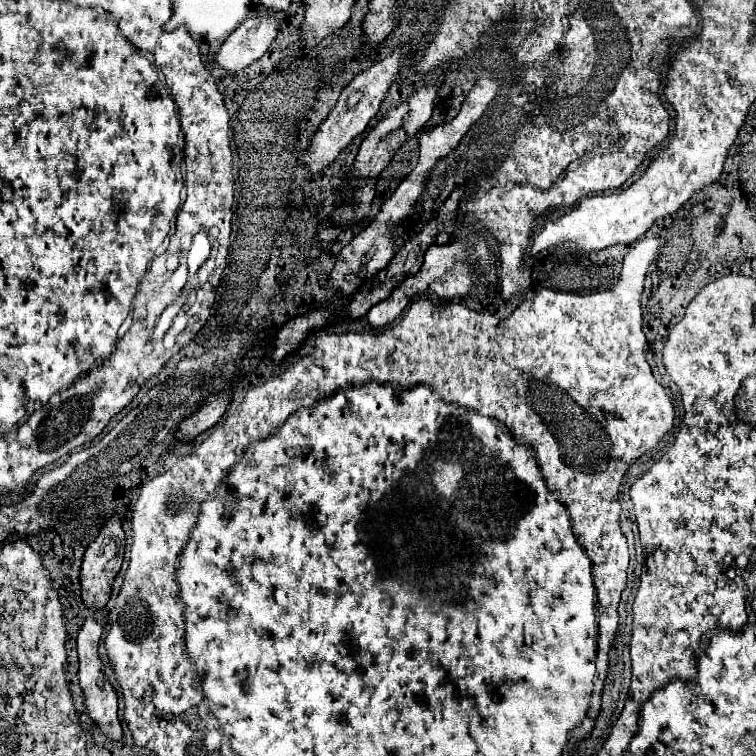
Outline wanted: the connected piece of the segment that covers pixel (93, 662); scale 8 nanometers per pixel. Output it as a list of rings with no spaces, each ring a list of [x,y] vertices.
[[[87,618],[85,624],[83,624],[81,630],[79,630],[79,636],[77,636],[79,686],[81,686],[83,696],[85,696],[85,708],[87,708],[89,718],[101,728],[101,732],[103,732],[107,738],[111,738],[111,740],[121,740],[123,730],[121,730],[121,722],[119,722],[119,716],[117,716],[117,694],[115,694],[111,682],[107,680],[107,676],[101,672],[101,670],[103,670],[103,662],[99,660],[99,652],[97,652],[101,634],[103,634],[103,628],[101,628],[101,624],[95,622],[93,618]]]

